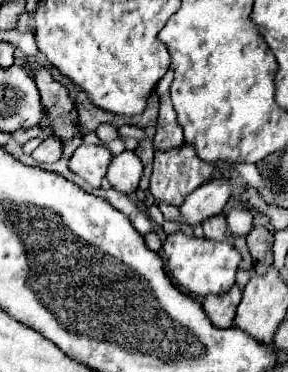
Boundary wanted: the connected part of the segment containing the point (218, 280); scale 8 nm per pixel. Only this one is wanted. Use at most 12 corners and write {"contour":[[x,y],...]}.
{"contour":[[167,234],[171,278],[197,300],[235,284],[233,242]]}

